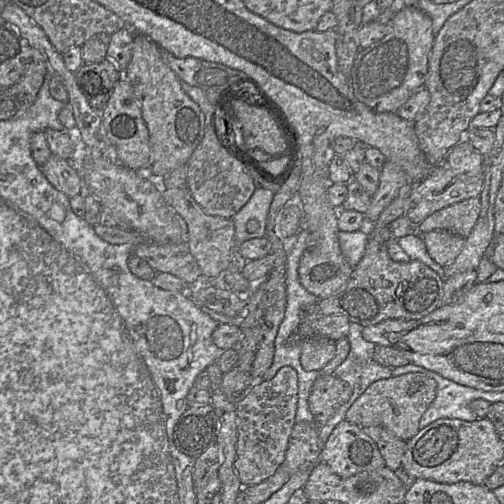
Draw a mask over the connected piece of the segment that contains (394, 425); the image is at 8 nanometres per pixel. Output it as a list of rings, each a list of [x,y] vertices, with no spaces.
[[[410,372],[400,376],[392,375],[370,384],[348,409],[345,420],[362,428],[383,427],[399,439],[407,441],[419,432],[420,419],[436,394],[436,381],[424,373]]]

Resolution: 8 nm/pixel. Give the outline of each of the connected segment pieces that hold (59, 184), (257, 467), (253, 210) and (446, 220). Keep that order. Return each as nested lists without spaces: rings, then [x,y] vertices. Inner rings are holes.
[[[52,154],[48,161],[41,166],[41,171],[54,188],[69,198],[80,194],[80,175],[70,160]]]
[[[283,366],[272,379],[252,387],[235,404],[237,443],[234,468],[243,487],[263,482],[284,462],[289,437],[296,423],[297,393],[297,372],[290,366]]]
[[[255,188],[248,202],[231,218],[235,227],[236,247],[249,239],[264,237],[269,208],[274,193],[268,189]],[[248,220],[258,222],[258,229],[249,233],[246,229]]]
[[[479,196],[442,208],[417,225],[423,235],[434,230],[444,230],[467,238],[473,230],[481,211]]]

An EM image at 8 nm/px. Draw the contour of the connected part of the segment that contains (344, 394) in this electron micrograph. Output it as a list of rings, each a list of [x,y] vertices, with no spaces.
[[[320,374],[314,382],[308,398],[313,422],[319,427],[324,426],[336,411],[349,401],[352,391],[348,382],[333,374]]]

